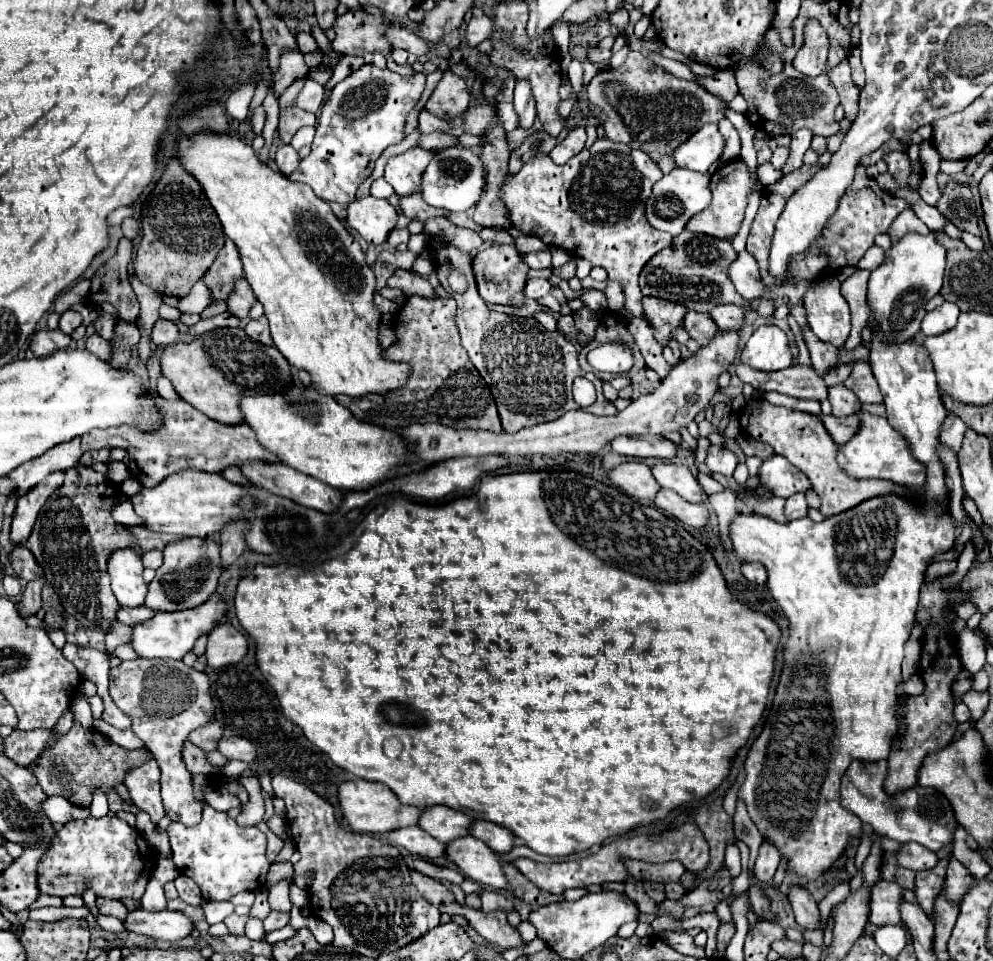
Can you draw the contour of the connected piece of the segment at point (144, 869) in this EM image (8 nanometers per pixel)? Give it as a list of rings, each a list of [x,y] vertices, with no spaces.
[[[90,816],[66,822],[56,832],[50,850],[42,854],[38,864],[38,888],[42,894],[54,894],[60,898],[68,894],[82,896],[92,888],[98,898],[140,900],[156,862],[158,852],[136,828],[116,816]]]

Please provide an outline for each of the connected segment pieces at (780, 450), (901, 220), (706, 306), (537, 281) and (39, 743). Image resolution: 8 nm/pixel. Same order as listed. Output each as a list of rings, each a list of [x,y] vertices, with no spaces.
[[[758,398],[752,402],[752,406],[744,406],[744,410],[740,412],[740,426],[744,434],[752,436],[754,440],[770,444],[776,454],[786,456],[798,470],[802,470],[808,476],[812,490],[822,500],[820,512],[824,516],[834,516],[838,512],[858,506],[868,498],[882,496],[888,492],[896,492],[904,496],[908,494],[908,488],[894,486],[892,482],[886,482],[886,480],[856,480],[844,474],[836,464],[836,444],[830,438],[830,434],[826,434],[826,428],[822,426],[818,416],[790,410],[784,406],[774,406],[768,400]]]
[[[904,210],[902,214],[898,214],[898,218],[894,220],[894,224],[890,226],[888,234],[892,238],[892,242],[896,242],[898,238],[902,238],[908,232],[916,232],[916,234],[930,234],[930,228],[914,214],[914,210]]]
[[[684,230],[674,236],[666,250],[660,250],[642,268],[640,288],[644,296],[658,296],[686,306],[696,312],[710,312],[716,304],[744,304],[744,298],[734,290],[728,278],[728,264],[738,254],[732,250],[730,240],[718,240],[706,234]]]
[[[532,278],[526,282],[526,296],[528,298],[542,298],[550,292],[552,284],[546,278]]]
[[[14,730],[6,740],[4,740],[4,746],[6,746],[6,756],[10,756],[16,764],[20,766],[28,766],[32,764],[44,744],[48,742],[52,730],[32,730],[32,732],[22,732],[22,730]]]

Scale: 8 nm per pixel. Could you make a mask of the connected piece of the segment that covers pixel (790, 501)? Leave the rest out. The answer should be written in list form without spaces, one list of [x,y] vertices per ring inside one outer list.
[[[792,494],[790,498],[786,498],[784,516],[786,516],[788,520],[796,520],[796,518],[806,516],[806,510],[808,510],[808,504],[806,504],[804,494]]]

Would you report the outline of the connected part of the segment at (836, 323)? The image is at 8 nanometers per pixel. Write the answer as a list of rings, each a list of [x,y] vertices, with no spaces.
[[[820,276],[810,282],[804,294],[804,308],[810,330],[828,344],[844,346],[850,336],[850,308],[840,292],[840,280],[832,276]]]

